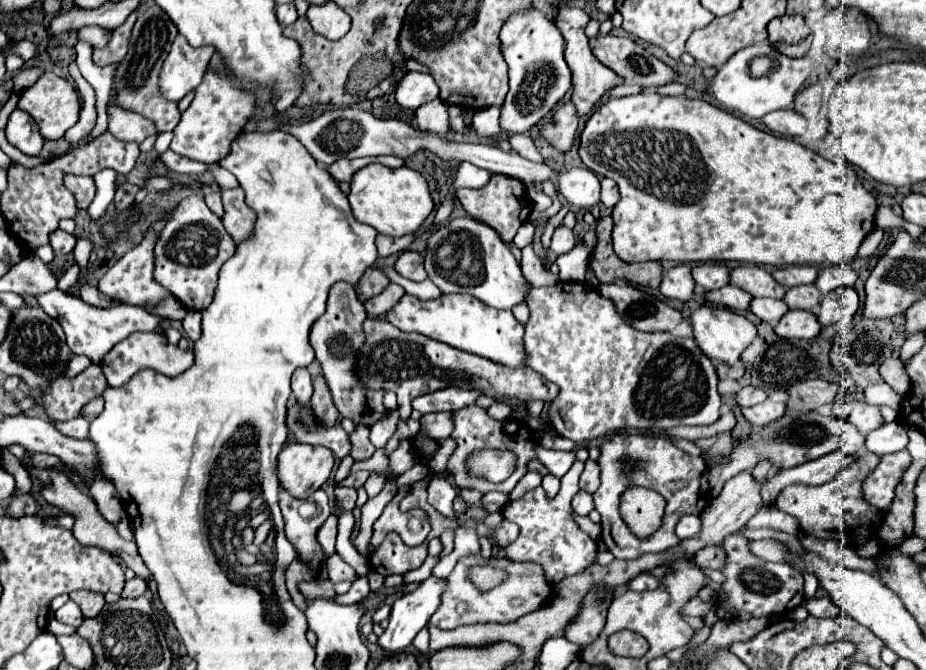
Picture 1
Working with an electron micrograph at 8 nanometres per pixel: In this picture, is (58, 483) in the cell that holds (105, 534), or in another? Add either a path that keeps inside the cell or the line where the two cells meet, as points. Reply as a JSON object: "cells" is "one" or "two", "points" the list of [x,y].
{"cells":"one","points":[[85,512]]}

